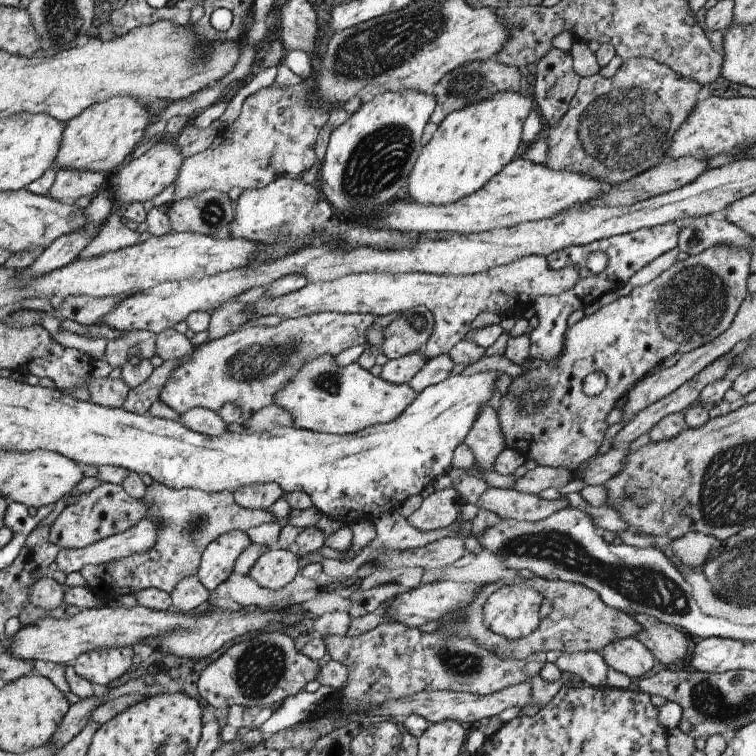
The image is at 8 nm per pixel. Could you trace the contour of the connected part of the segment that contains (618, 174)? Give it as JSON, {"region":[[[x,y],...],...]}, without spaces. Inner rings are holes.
{"region":[[[650,57],[623,61],[611,78],[604,78],[599,73],[581,77],[568,112],[557,122],[557,126],[548,127],[544,132],[548,143],[545,164],[557,171],[582,173],[611,185],[630,180],[664,160],[677,130],[695,109],[698,102],[696,96],[701,88],[699,82],[684,78],[672,67]]]}

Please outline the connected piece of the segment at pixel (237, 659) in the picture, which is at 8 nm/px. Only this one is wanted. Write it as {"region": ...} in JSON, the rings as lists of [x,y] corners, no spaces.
{"region":[[[258,632],[236,642],[217,660],[201,672],[198,692],[210,707],[228,708],[232,704],[250,707],[277,707],[285,698],[299,693],[308,682],[315,680],[321,666],[302,651],[296,650],[294,640],[284,632]]]}

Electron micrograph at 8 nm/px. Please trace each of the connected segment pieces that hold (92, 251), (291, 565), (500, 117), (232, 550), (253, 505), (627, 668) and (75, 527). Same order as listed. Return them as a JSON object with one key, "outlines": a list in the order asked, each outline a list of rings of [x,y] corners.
{"outlines":[[[[115,210],[105,220],[94,240],[79,254],[79,258],[92,258],[105,252],[126,248],[138,243],[140,234],[132,225],[125,225],[120,219],[120,210]]],[[[275,547],[258,557],[249,575],[261,587],[276,591],[292,582],[300,570],[298,556],[291,548]]],[[[500,91],[480,102],[452,111],[423,148],[408,179],[408,197],[425,205],[445,205],[480,190],[524,145],[522,126],[532,112],[530,94]]],[[[233,530],[221,534],[210,542],[202,553],[198,569],[200,582],[213,592],[233,573],[238,556],[250,546],[251,538],[246,532]]],[[[275,482],[238,487],[232,492],[235,501],[247,509],[269,509],[283,496],[284,491]]],[[[635,636],[607,644],[600,654],[609,667],[632,678],[642,676],[657,663],[655,656]]],[[[101,483],[90,492],[81,494],[81,497],[64,508],[51,526],[49,539],[61,549],[81,549],[103,538],[128,530],[140,519],[144,519],[147,512],[147,504],[142,500],[134,500],[126,494],[122,485]]]]}

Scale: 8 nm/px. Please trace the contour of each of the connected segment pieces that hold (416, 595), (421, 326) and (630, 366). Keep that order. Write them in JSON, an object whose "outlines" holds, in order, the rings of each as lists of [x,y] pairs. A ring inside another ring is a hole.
{"outlines":[[[[444,578],[436,583],[426,583],[419,588],[408,589],[406,592],[397,594],[392,604],[385,609],[387,622],[403,623],[412,629],[418,629],[430,620],[440,620],[446,613],[457,611],[466,606],[480,590],[482,585],[476,583],[458,583]]],[[[426,305],[398,312],[400,316],[390,322],[382,332],[382,350],[389,359],[424,350],[435,321]]],[[[719,244],[706,248],[702,252],[695,255],[689,255],[685,260],[676,261],[668,270],[665,270],[660,276],[657,276],[654,280],[651,280],[648,284],[643,284],[634,287],[628,295],[623,296],[614,302],[601,306],[599,310],[596,310],[593,314],[584,315],[576,324],[567,326],[565,337],[563,340],[562,352],[552,361],[548,362],[546,359],[535,359],[526,355],[529,358],[529,366],[522,367],[522,375],[512,378],[509,389],[503,394],[501,398],[501,405],[498,408],[497,415],[500,421],[502,434],[504,435],[504,444],[506,449],[514,449],[519,452],[519,456],[523,460],[534,460],[536,464],[543,467],[562,467],[568,469],[571,472],[578,469],[586,460],[592,458],[598,452],[598,448],[602,446],[604,440],[604,434],[608,430],[608,423],[606,418],[608,414],[612,412],[616,402],[620,400],[624,395],[628,394],[629,390],[634,385],[638,384],[642,379],[650,375],[650,370],[654,370],[656,366],[662,365],[664,360],[676,352],[682,354],[690,352],[711,340],[714,340],[717,336],[720,336],[734,320],[738,307],[742,304],[746,295],[749,294],[746,289],[746,280],[750,275],[751,252],[746,247],[735,247],[734,245]],[[592,372],[603,372],[607,378],[606,386],[604,390],[596,396],[588,396],[583,389],[584,379]]]]}

